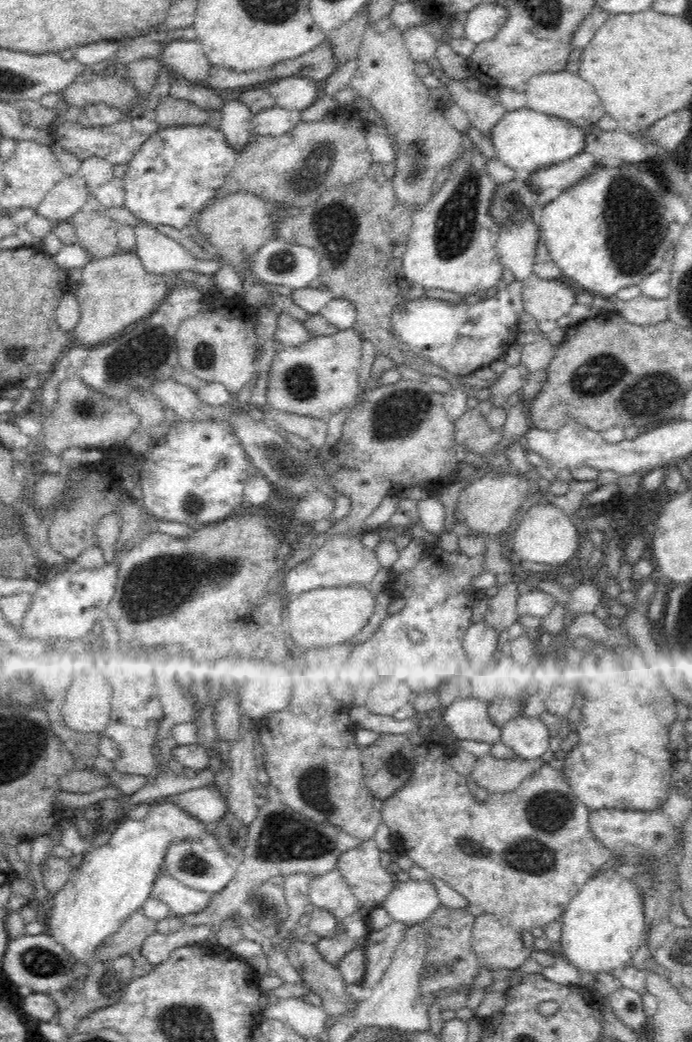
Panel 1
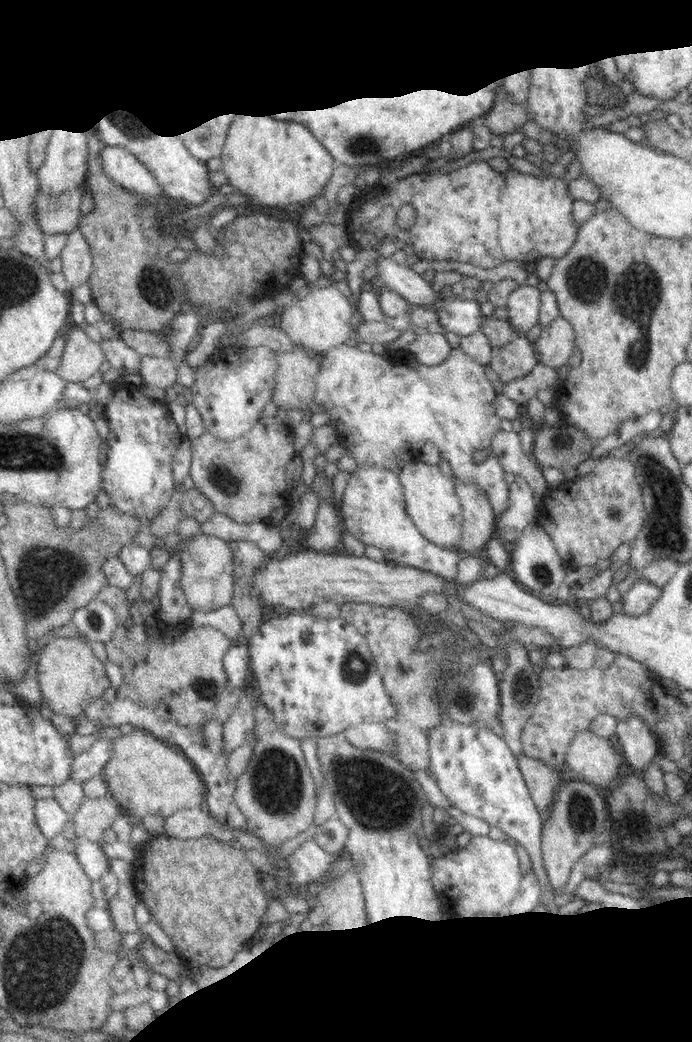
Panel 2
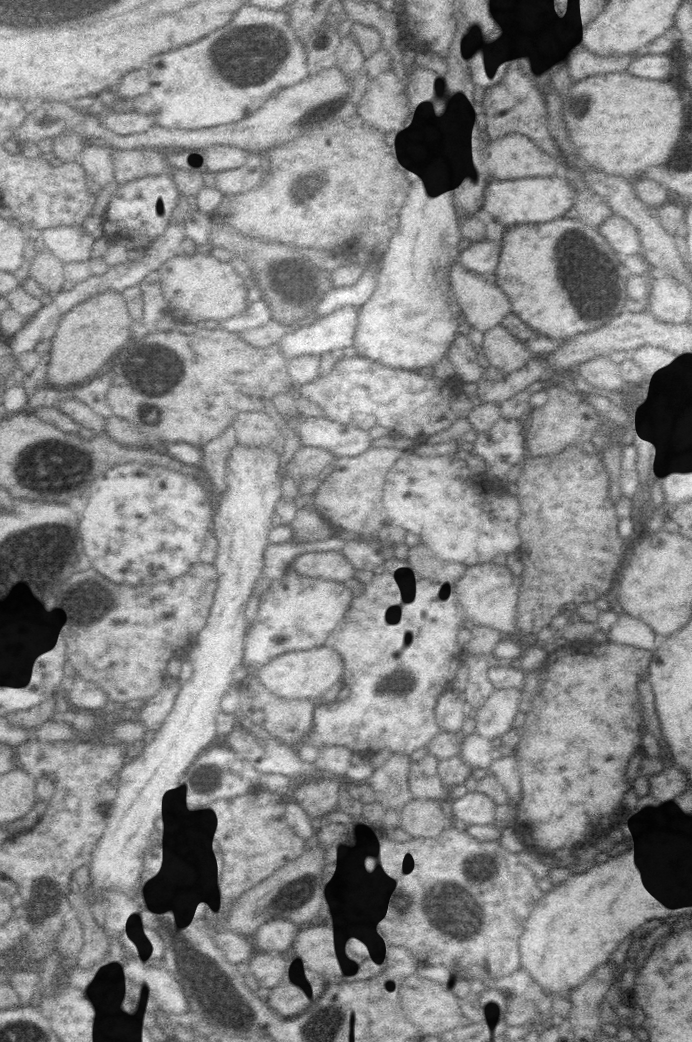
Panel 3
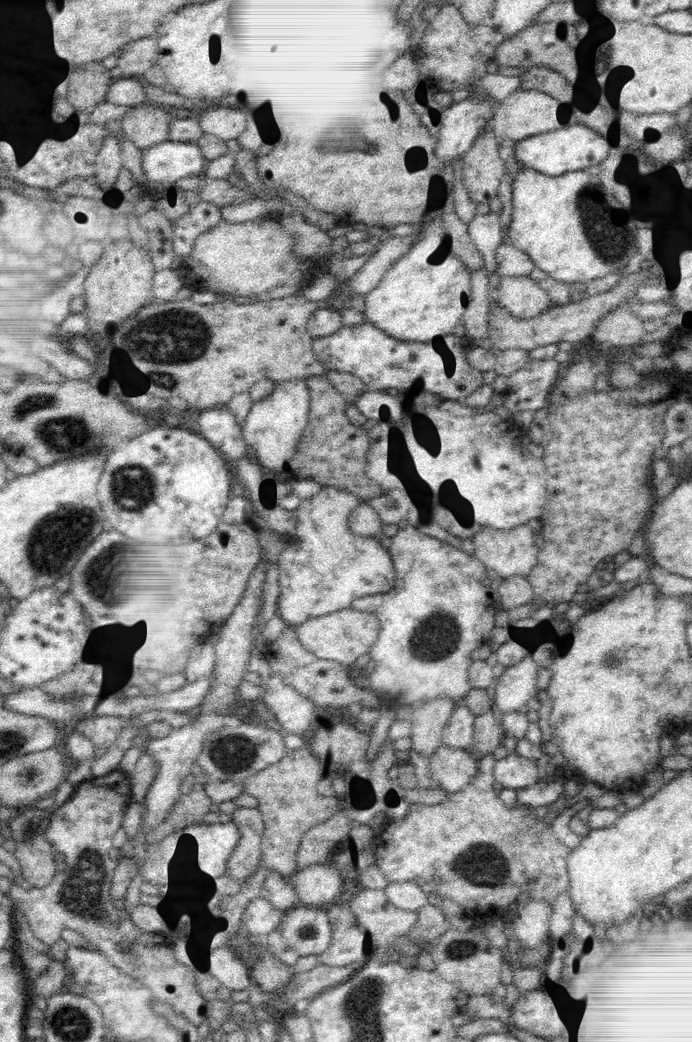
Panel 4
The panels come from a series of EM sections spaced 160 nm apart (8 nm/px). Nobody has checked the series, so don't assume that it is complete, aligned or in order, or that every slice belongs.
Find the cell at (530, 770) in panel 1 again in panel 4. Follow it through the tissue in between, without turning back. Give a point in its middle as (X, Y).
(454, 770)

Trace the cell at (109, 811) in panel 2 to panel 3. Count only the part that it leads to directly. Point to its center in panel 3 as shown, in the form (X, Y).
(46, 270)

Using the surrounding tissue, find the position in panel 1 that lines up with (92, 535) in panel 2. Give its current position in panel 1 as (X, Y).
(369, 269)

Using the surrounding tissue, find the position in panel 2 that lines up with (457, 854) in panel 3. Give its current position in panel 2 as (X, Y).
(570, 308)

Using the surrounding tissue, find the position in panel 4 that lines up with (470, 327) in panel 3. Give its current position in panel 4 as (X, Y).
(488, 289)

